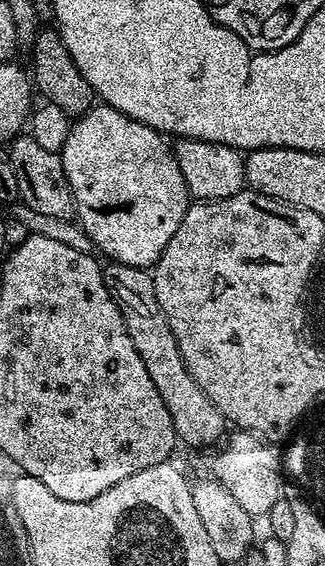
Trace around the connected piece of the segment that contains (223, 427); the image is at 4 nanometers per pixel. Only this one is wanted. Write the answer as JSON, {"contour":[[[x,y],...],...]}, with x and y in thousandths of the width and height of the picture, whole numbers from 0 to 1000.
{"contour":[[[338,465],[317,473],[314,491],[332,514],[351,519],[351,532],[394,578],[406,613],[418,613],[431,634],[443,634],[443,648],[455,648],[455,664],[465,666],[468,677],[480,677],[480,691],[492,691],[492,705],[505,705],[517,733],[529,733],[551,781],[563,788],[588,786],[597,793],[622,793],[631,786],[668,788],[698,770],[702,746],[655,716],[652,705],[582,661],[542,599],[520,583],[505,549],[480,528],[471,488],[431,472]]]}

